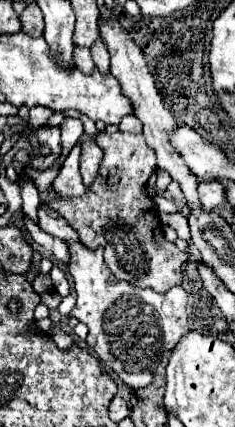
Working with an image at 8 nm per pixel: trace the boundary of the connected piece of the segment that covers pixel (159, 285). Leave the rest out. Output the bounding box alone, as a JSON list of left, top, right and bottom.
[38,131,188,293]

